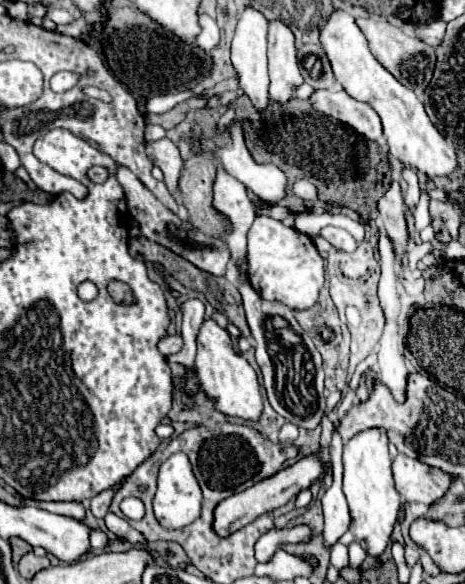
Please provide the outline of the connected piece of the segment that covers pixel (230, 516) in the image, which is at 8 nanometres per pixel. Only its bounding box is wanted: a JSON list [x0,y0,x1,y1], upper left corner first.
[214,455,326,537]

